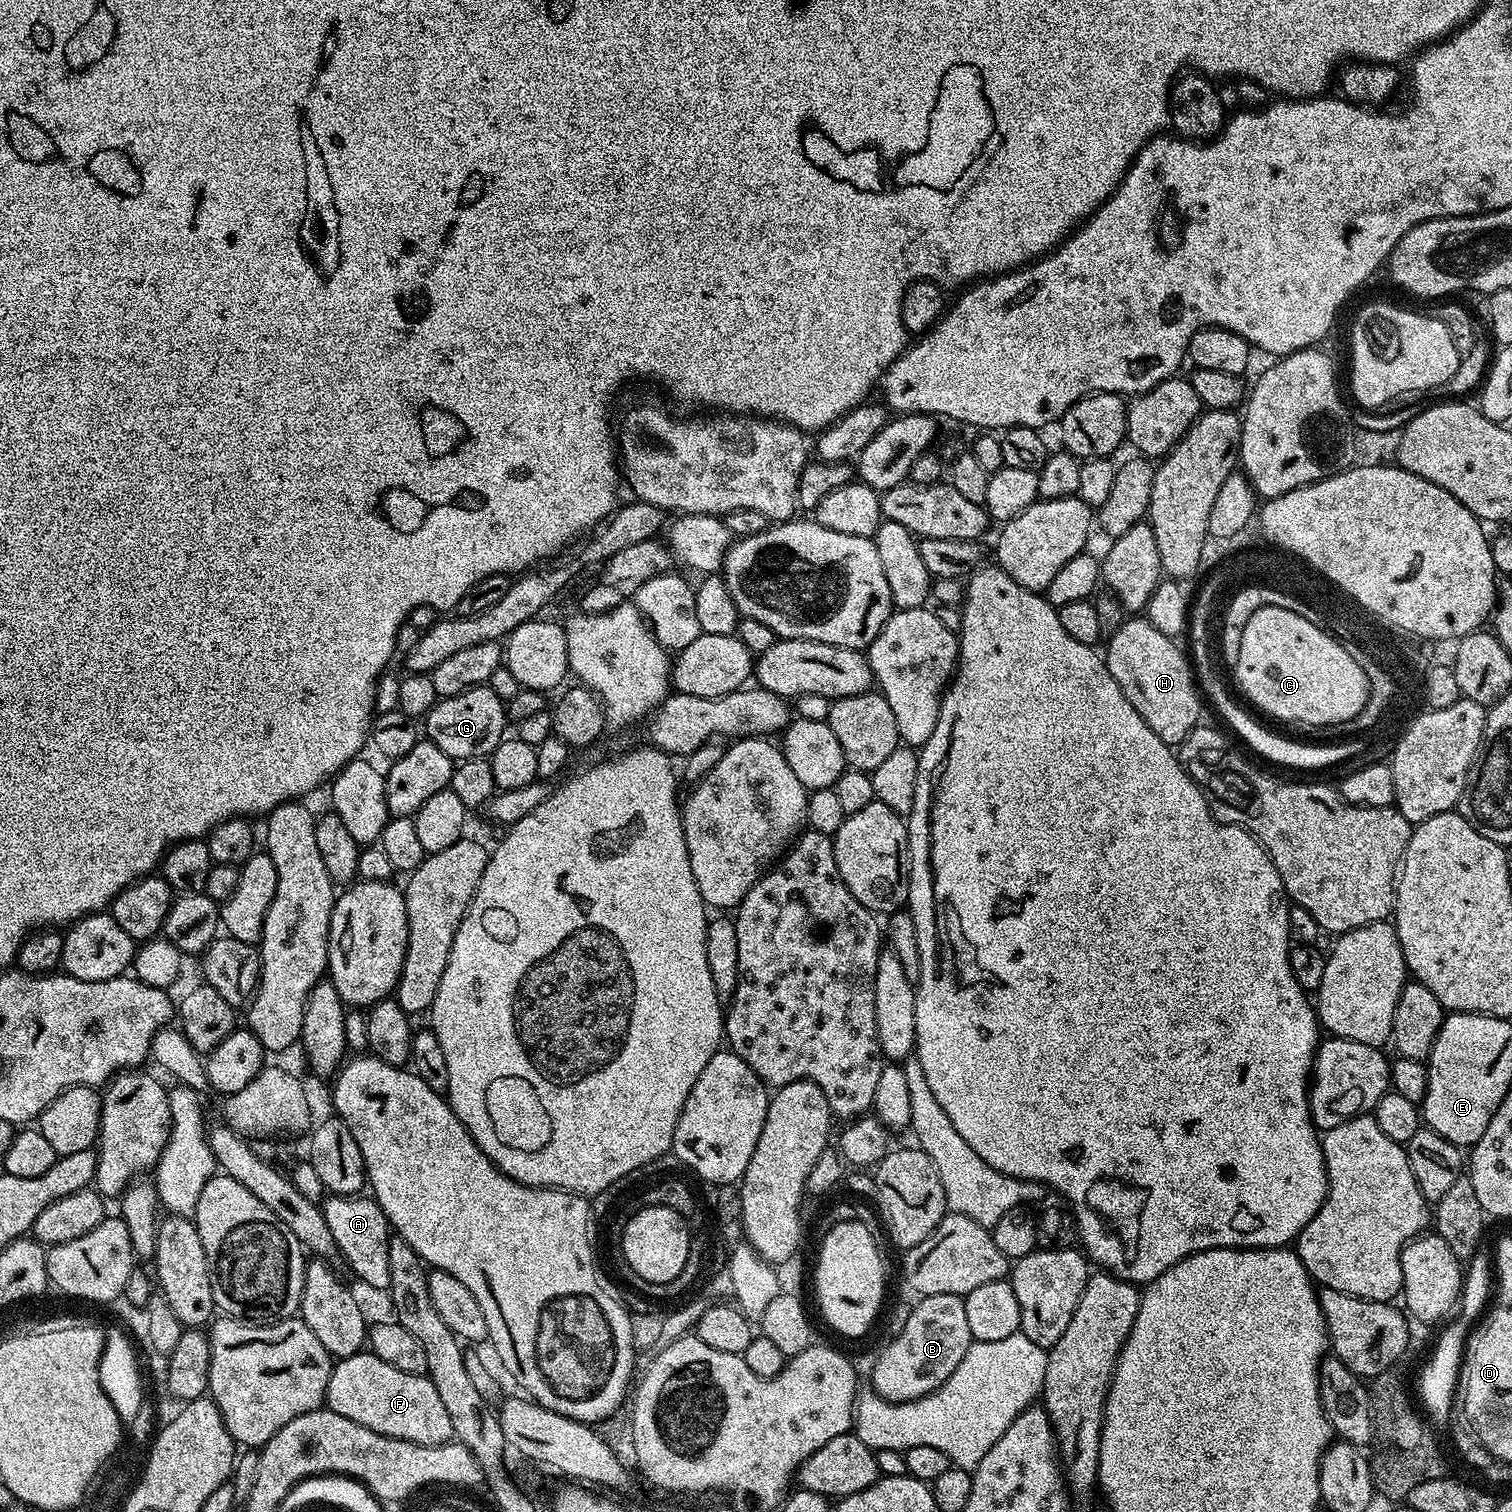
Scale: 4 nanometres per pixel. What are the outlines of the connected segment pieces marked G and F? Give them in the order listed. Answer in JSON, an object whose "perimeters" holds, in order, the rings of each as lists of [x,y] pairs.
{"perimeters":[[[[487,686],[471,688],[458,696],[446,696],[437,699],[435,706],[423,717],[422,728],[427,739],[442,750],[453,762],[461,760],[479,760],[491,757],[493,750],[506,739],[504,727],[509,726],[510,719],[505,701],[494,694]]],[[[361,1350],[352,1356],[337,1359],[332,1365],[330,1382],[328,1383],[327,1407],[332,1408],[342,1418],[350,1418],[350,1422],[358,1422],[370,1430],[383,1436],[393,1436],[415,1444],[446,1444],[453,1439],[450,1417],[446,1412],[438,1391],[428,1376],[415,1376],[398,1370],[382,1358],[373,1356],[371,1351]]]]}

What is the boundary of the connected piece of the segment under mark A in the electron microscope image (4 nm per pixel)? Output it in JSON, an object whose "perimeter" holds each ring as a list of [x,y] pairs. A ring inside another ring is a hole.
{"perimeter":[[[364,1194],[354,1196],[329,1195],[323,1201],[326,1226],[330,1226],[330,1234],[334,1234],[339,1255],[344,1256],[352,1272],[364,1284],[372,1288],[387,1289],[390,1282],[390,1254],[388,1242],[390,1225],[386,1214],[376,1204],[375,1199]]]}

